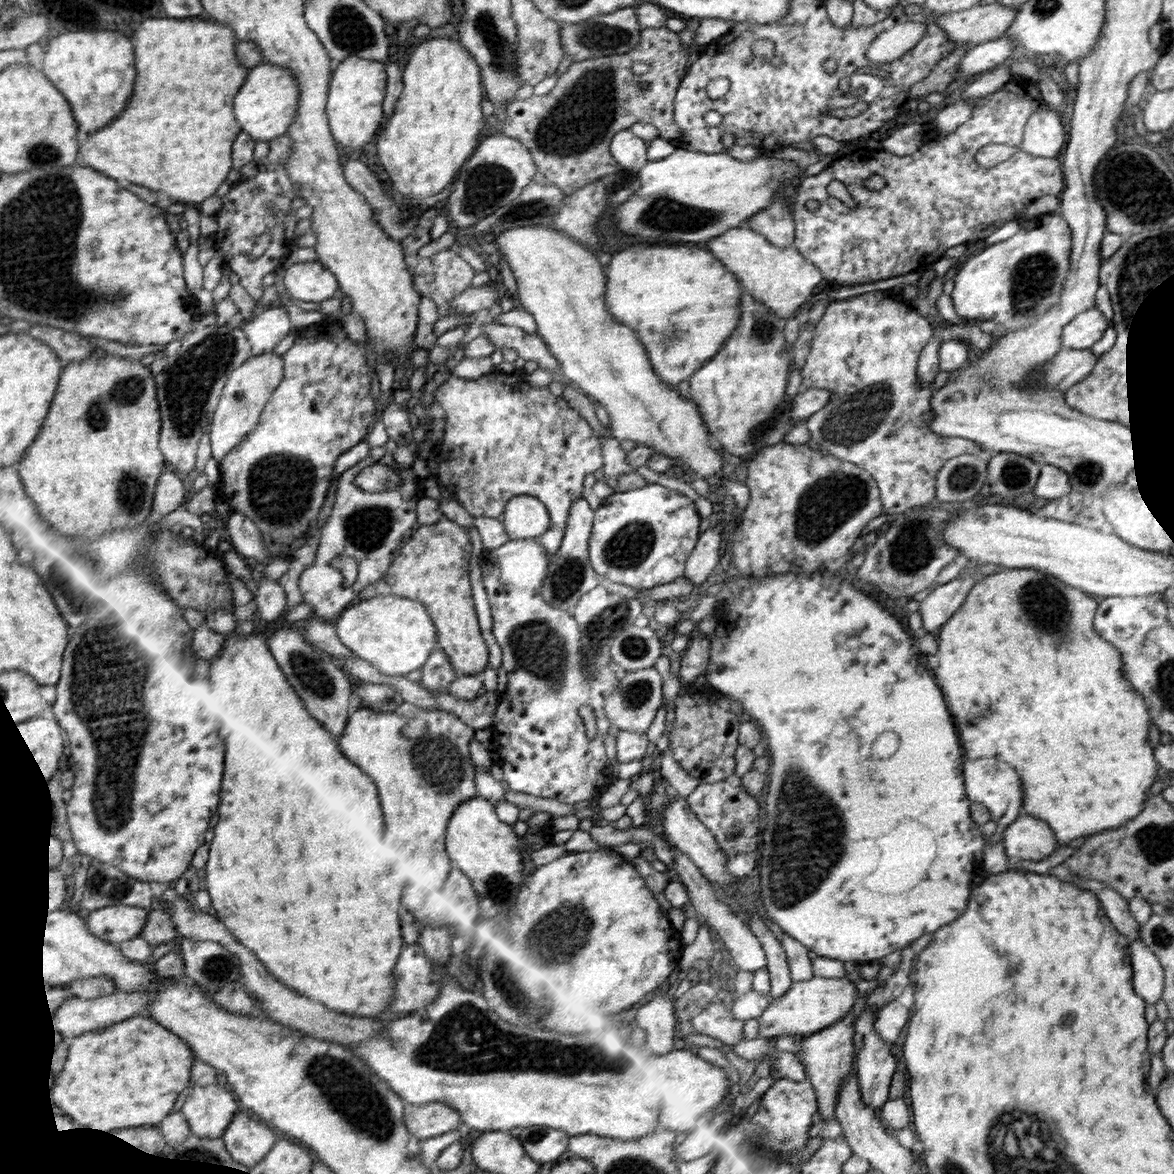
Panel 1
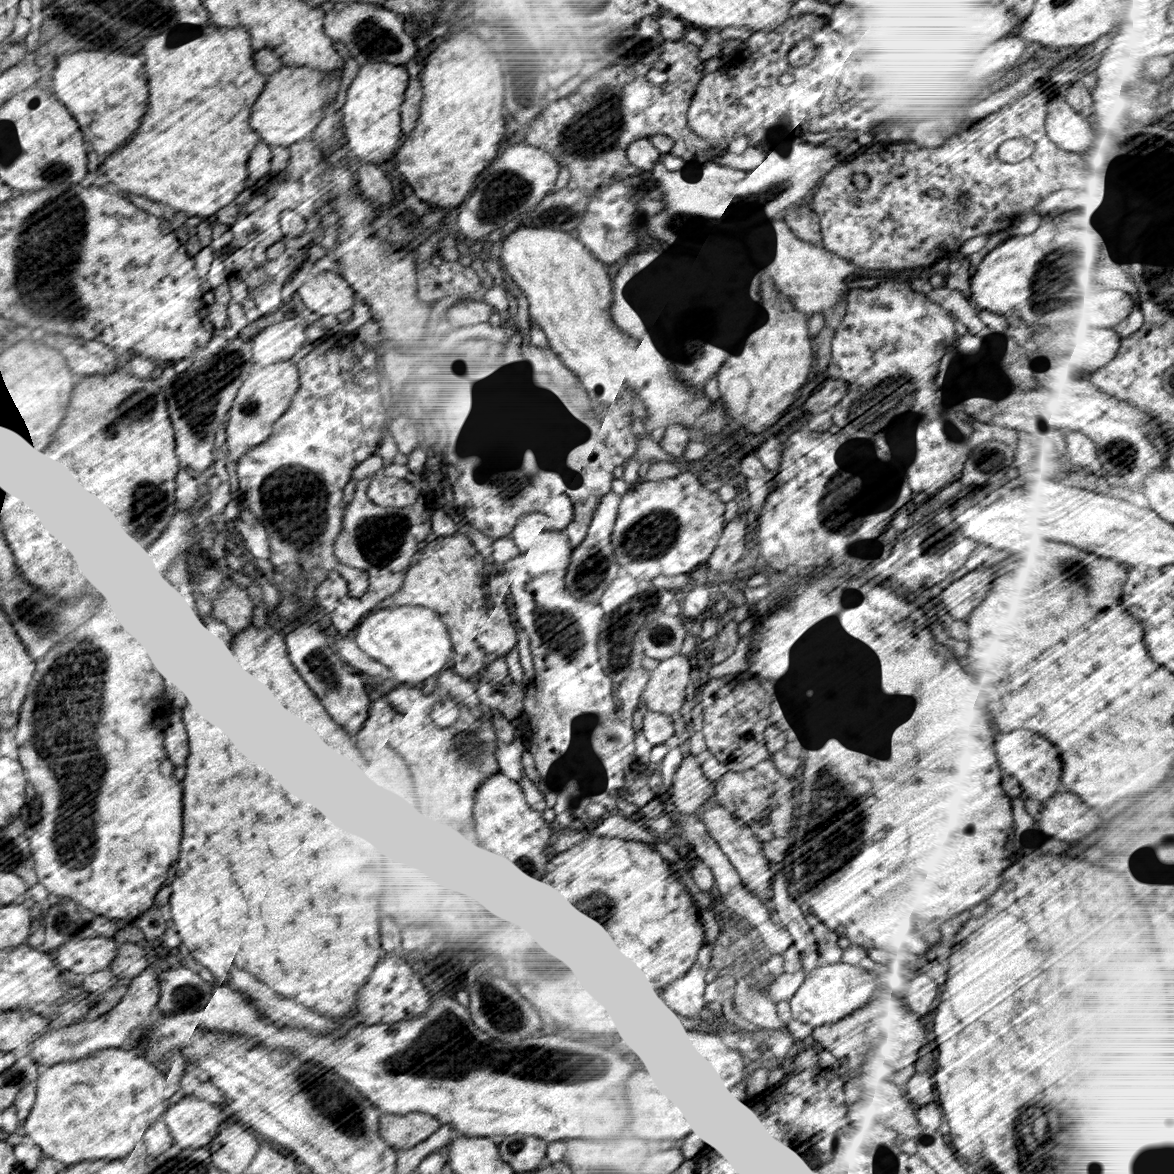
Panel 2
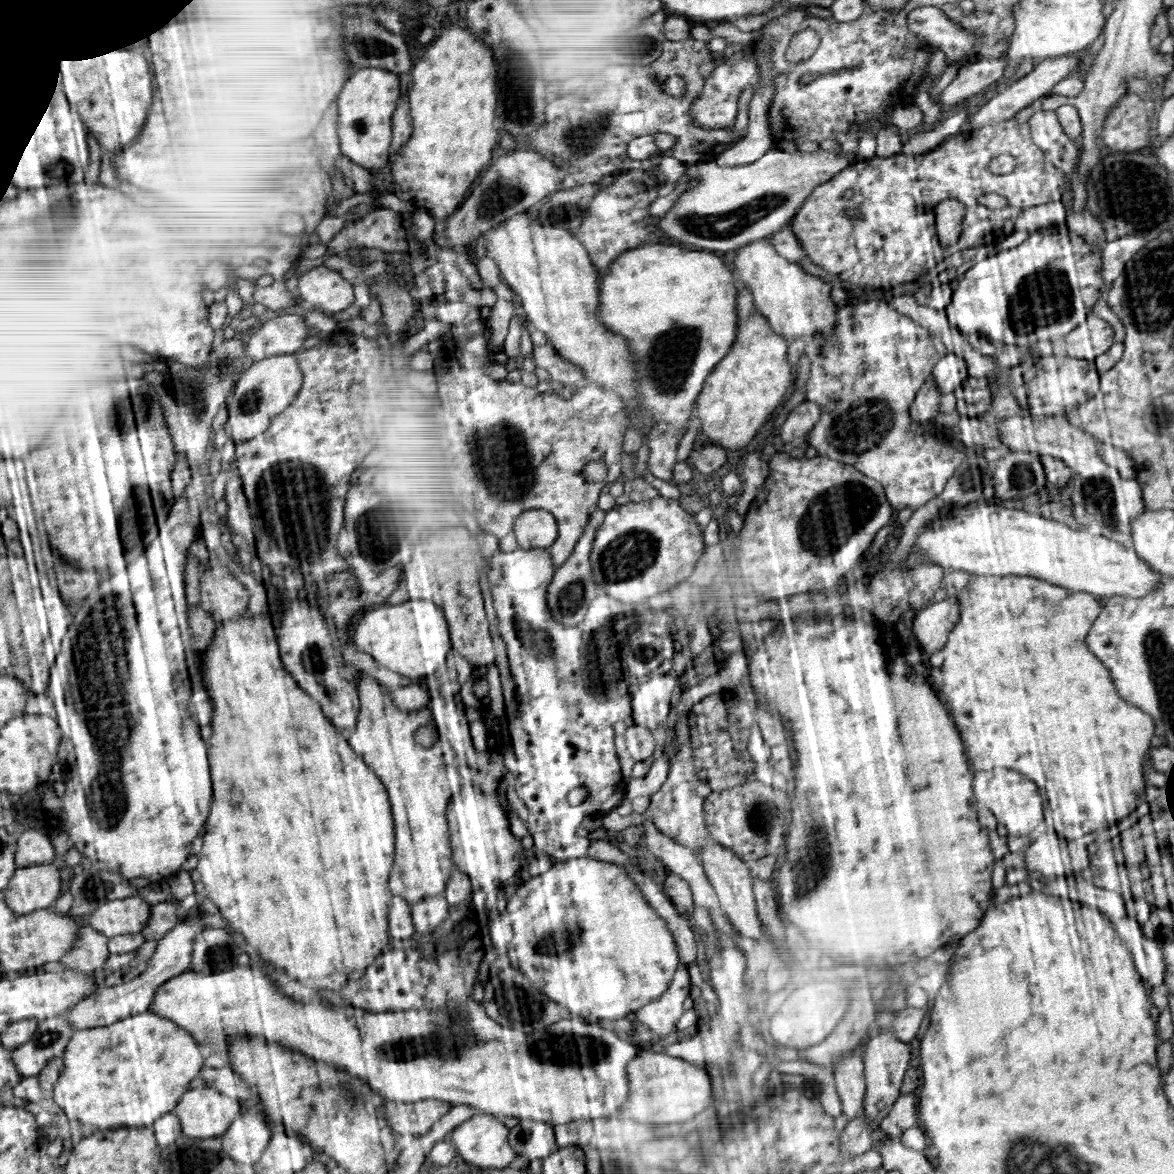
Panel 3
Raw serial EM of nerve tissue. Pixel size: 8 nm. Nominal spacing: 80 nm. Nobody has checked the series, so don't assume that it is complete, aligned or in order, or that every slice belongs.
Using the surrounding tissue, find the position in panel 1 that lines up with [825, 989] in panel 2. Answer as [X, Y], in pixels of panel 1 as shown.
[798, 1002]

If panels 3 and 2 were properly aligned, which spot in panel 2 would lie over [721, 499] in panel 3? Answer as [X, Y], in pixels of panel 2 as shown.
[741, 478]

